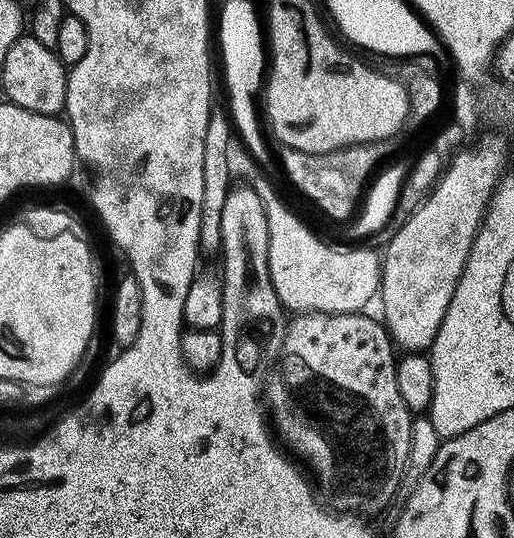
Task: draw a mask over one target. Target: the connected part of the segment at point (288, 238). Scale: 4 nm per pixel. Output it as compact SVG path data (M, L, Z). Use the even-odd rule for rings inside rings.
M265 203L264 212L266 217L272 215L272 233L268 236L268 276L281 307L292 313L317 311L355 315L363 312L371 299L373 302L377 298L382 259L371 246L339 251L304 227L295 210L284 215L276 203Z

